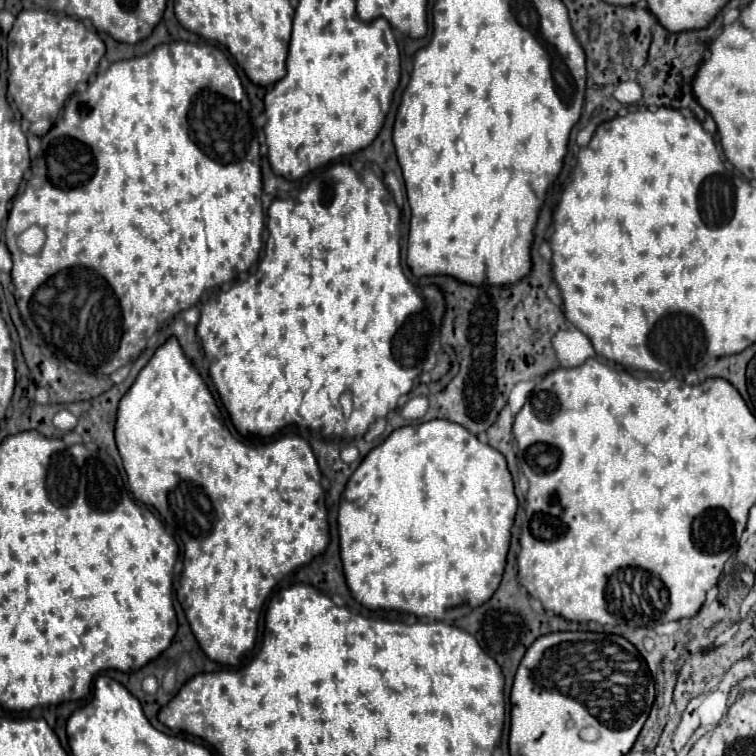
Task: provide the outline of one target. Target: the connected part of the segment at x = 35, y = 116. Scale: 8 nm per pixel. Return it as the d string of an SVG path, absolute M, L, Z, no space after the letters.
M41 9L21 11L7 41L9 95L21 115L29 121L29 131L33 135L45 135L57 119L65 99L81 81L89 81L97 71L97 65L105 55L105 43L95 31L87 31L79 19L57 17Z

